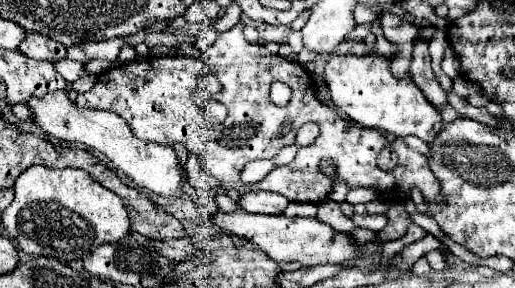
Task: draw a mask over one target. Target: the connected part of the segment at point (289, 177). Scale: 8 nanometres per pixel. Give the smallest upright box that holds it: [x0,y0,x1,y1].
[76,24,440,204]

